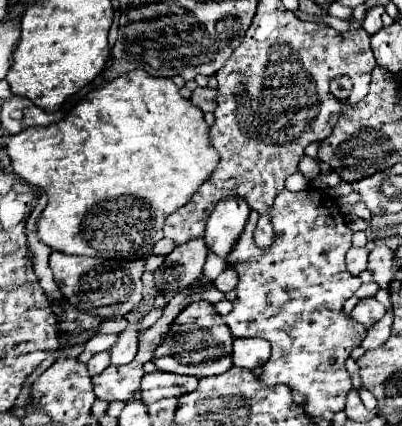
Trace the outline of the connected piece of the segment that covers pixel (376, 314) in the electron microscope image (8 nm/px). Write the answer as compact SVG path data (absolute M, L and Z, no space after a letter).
M368 297L368 299L360 299L350 315L364 327L372 327L376 321L384 317L384 313L386 313L386 307L380 305L374 297Z

